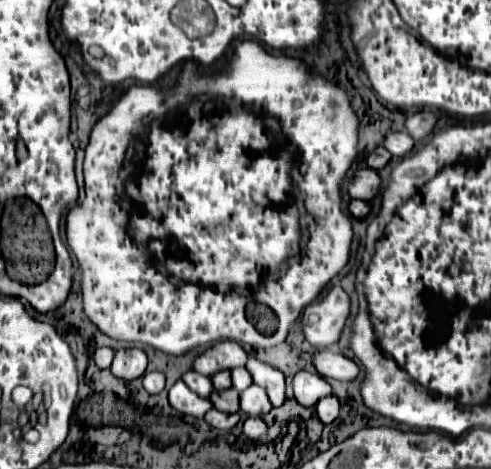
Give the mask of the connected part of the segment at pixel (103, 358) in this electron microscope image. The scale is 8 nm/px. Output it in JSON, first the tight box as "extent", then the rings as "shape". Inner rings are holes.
{"extent":[94,348,114,368],"shape":[[[98,348],[94,352],[94,360],[100,368],[110,368],[112,364],[112,358],[114,358],[114,350],[112,348]]]}

